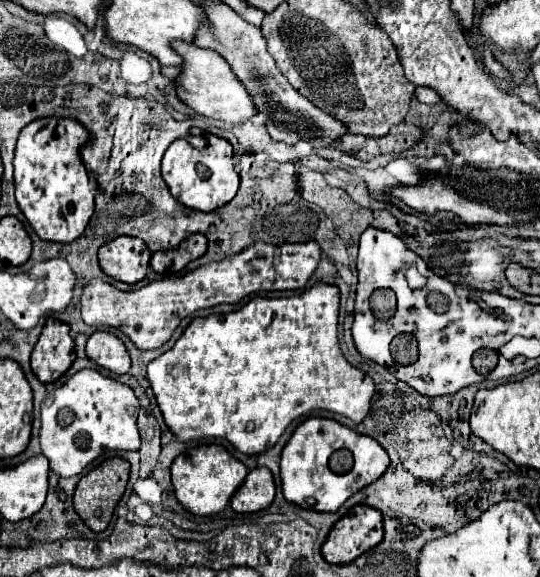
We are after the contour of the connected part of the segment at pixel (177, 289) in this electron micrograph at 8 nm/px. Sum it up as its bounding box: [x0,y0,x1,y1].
[80,241,322,351]

